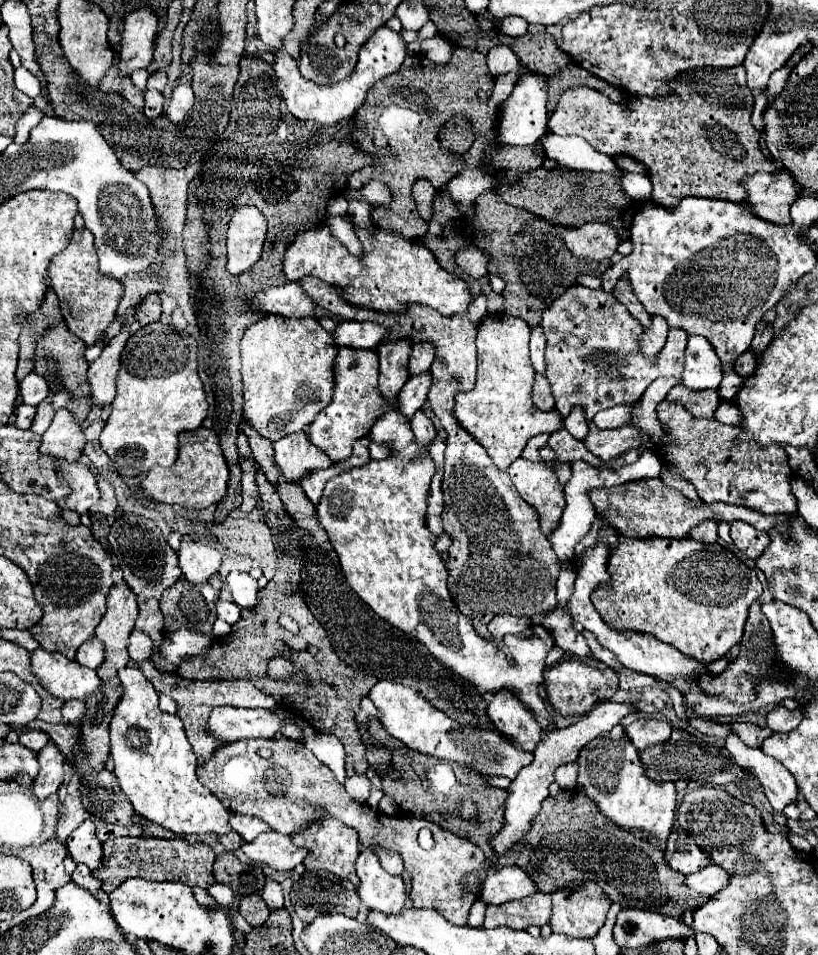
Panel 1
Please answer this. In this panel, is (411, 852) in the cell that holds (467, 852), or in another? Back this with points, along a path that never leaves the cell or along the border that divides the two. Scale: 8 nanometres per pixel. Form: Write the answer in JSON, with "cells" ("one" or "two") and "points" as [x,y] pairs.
{"cells":"one","points":[[417,853]]}

